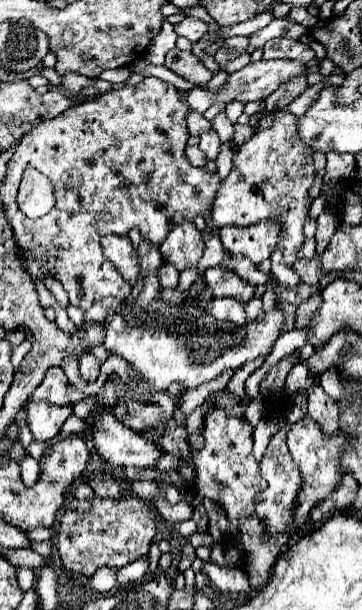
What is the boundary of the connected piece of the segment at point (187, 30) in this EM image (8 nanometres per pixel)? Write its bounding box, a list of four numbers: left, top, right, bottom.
[175,17,209,43]

